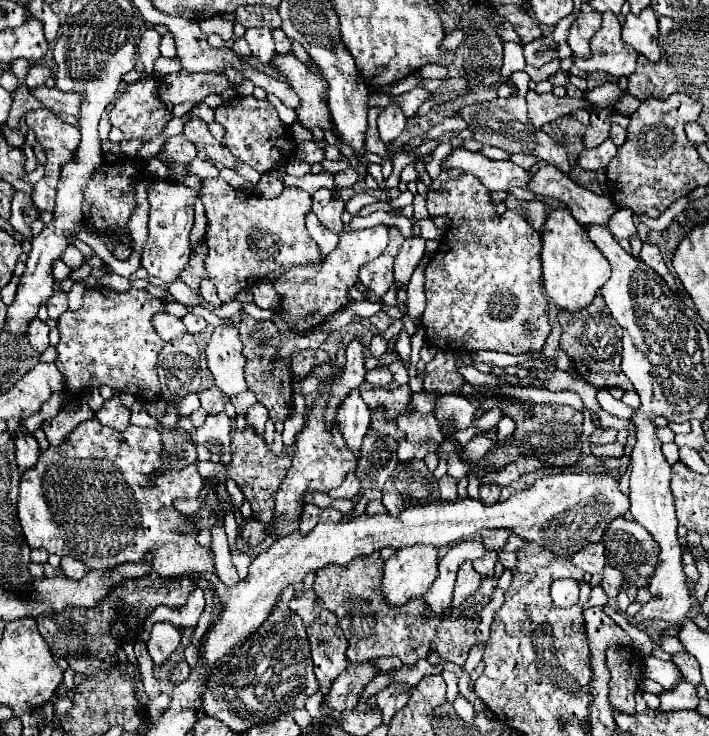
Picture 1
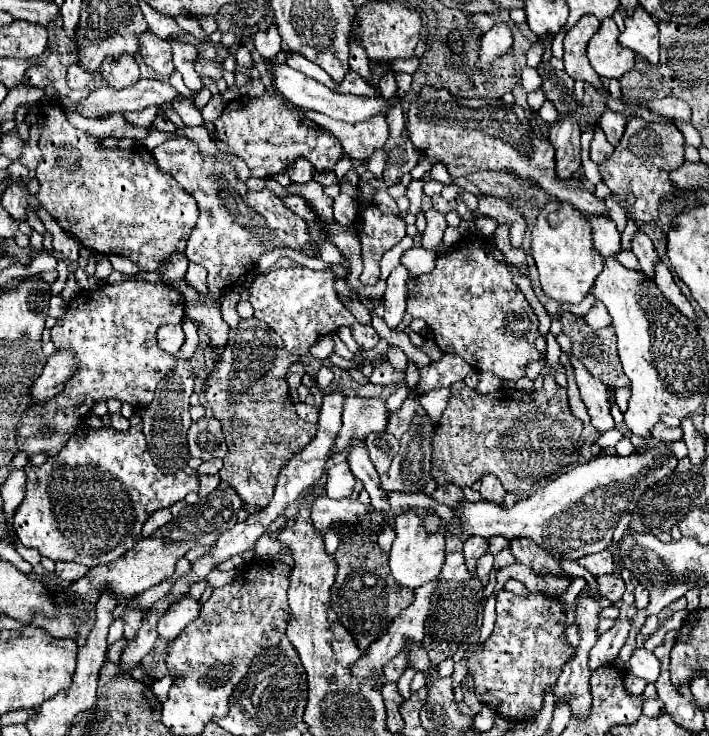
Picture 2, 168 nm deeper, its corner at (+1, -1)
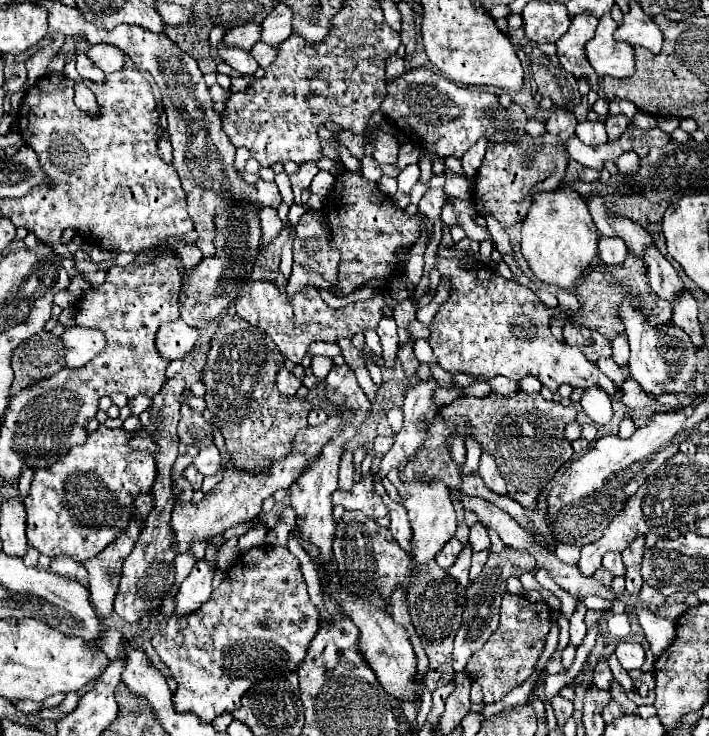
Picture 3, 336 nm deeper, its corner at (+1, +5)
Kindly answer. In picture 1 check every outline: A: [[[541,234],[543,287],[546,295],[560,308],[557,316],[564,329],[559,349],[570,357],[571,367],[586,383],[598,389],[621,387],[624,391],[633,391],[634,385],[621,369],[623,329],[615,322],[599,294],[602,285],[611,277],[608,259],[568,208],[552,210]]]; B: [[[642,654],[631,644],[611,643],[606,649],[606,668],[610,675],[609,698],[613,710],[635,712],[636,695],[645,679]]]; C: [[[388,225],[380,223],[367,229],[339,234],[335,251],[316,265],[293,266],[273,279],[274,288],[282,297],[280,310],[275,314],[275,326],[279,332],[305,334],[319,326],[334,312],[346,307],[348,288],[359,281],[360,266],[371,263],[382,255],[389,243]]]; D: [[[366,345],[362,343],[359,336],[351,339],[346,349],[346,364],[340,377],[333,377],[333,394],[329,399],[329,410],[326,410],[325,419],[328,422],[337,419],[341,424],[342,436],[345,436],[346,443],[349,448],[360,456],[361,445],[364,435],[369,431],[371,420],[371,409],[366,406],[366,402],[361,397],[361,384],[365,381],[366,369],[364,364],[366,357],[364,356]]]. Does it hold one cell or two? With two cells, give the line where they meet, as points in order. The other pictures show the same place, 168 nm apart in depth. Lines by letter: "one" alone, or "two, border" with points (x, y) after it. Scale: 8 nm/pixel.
A: two, border (598, 294), (584, 308), (572, 311), (560, 310)
B: one
C: one
D: two, border (359, 387), (352, 388), (341, 399), (336, 409), (336, 418)

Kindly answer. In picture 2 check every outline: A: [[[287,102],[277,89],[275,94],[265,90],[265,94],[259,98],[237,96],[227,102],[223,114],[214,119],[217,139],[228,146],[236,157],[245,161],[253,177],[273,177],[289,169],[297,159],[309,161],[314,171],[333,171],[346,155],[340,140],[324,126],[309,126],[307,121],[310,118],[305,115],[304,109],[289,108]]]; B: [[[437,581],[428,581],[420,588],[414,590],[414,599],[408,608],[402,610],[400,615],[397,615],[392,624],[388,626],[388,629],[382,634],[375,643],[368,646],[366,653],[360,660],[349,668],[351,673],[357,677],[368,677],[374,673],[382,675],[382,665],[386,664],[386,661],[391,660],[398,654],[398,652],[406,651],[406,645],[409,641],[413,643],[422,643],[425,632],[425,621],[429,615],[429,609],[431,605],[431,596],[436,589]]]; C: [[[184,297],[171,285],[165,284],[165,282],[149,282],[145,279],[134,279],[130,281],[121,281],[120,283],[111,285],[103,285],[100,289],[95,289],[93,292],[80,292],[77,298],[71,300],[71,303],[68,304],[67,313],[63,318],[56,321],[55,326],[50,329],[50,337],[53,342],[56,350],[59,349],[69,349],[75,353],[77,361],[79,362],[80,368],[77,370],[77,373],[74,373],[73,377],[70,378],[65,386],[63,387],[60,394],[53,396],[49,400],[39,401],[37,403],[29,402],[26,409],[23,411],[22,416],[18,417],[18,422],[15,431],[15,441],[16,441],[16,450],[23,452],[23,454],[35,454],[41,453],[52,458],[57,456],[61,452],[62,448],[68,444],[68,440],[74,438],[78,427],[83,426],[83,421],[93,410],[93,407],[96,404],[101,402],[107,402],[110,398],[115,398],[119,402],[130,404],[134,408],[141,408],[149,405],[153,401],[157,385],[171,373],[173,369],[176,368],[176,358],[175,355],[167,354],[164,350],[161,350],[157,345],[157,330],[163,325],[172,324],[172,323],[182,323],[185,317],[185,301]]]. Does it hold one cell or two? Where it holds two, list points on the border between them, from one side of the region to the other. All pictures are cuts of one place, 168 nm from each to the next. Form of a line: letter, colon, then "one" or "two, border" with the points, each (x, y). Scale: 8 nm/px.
A: one
B: one
C: one

